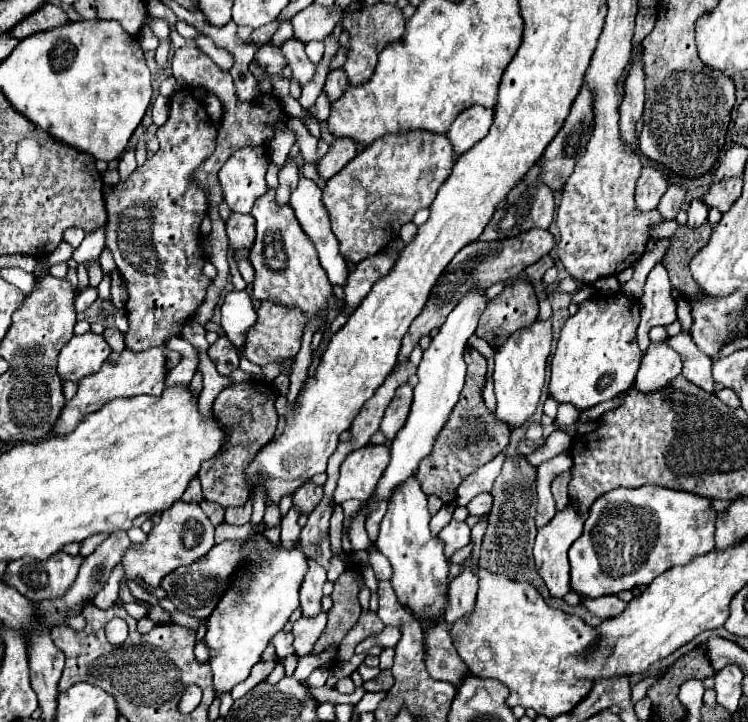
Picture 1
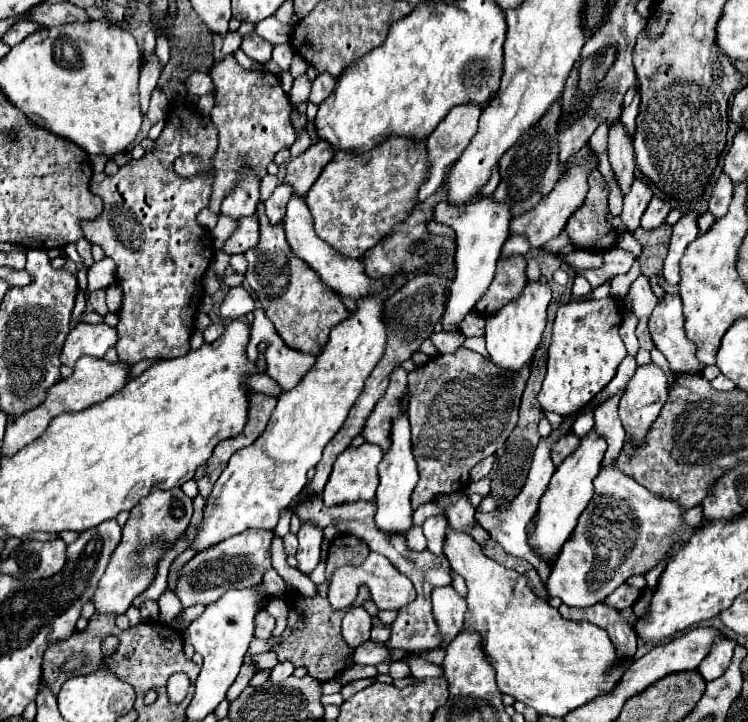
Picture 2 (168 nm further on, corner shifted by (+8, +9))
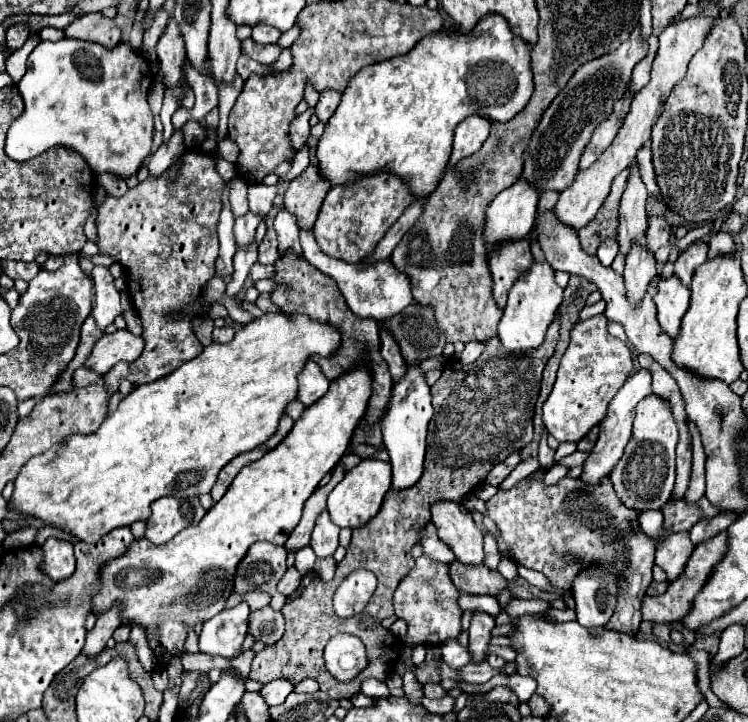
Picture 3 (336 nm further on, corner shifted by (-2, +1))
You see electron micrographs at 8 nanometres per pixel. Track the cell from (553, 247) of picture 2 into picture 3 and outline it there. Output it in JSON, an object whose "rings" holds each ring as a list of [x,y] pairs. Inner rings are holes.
{"rings":[[[628,170],[620,172],[620,176],[612,182],[610,194],[604,200],[604,204],[600,206],[598,214],[594,216],[592,222],[588,222],[584,228],[578,230],[578,240],[580,246],[586,254],[594,256],[598,246],[606,240],[606,238],[616,238],[618,236],[618,202],[620,196],[624,192],[624,184],[626,184],[626,176]]]}

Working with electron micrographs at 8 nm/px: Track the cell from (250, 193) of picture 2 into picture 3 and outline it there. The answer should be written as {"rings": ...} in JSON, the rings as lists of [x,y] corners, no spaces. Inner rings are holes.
{"rings":[[[246,212],[244,216],[236,218],[236,224],[234,224],[234,234],[236,234],[236,244],[238,246],[246,246],[254,240],[254,234],[256,234],[256,228],[258,224],[264,220],[262,214],[258,212]]]}

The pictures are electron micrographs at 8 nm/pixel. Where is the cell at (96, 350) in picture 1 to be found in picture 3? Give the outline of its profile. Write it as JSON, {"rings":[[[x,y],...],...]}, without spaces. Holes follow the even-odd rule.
{"rings":[[[118,330],[114,334],[104,334],[92,348],[84,362],[84,368],[94,370],[104,376],[118,362],[134,362],[144,348],[144,340],[128,330]]]}

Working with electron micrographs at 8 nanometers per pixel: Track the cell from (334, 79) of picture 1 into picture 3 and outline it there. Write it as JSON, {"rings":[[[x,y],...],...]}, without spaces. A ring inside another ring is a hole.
{"rings":[[[324,90],[320,92],[320,100],[316,104],[316,116],[320,118],[320,122],[328,122],[332,112],[338,108],[340,104],[340,94],[334,90]]]}

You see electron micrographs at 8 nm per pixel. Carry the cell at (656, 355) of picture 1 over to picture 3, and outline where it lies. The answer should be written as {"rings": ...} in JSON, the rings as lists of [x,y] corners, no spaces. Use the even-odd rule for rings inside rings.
{"rings":[[[656,394],[646,396],[636,406],[636,418],[632,428],[632,440],[626,446],[622,460],[614,468],[612,484],[620,500],[638,512],[658,510],[670,496],[674,488],[674,450],[678,442],[678,428],[672,418],[670,404]]]}

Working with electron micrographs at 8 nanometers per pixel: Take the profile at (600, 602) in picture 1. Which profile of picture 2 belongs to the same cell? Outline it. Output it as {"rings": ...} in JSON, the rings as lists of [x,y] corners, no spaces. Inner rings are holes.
{"rings":[[[622,584],[620,588],[616,588],[616,592],[612,592],[608,598],[606,598],[606,604],[618,608],[618,610],[624,610],[624,608],[632,608],[634,602],[640,598],[644,590],[640,588],[634,588],[630,584]]]}

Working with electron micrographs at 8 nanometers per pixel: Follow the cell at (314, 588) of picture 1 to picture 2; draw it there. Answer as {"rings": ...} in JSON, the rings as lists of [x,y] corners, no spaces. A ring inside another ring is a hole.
{"rings":[[[302,524],[298,532],[300,548],[298,548],[298,570],[302,574],[310,574],[320,562],[320,544],[322,544],[322,528],[314,524]]]}

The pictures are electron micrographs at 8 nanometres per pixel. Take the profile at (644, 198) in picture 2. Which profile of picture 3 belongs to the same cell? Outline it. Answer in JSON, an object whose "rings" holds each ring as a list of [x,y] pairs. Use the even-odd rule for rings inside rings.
{"rings":[[[638,242],[630,246],[630,252],[626,256],[626,266],[624,266],[624,280],[626,280],[626,290],[632,302],[642,300],[642,292],[646,292],[648,282],[656,274],[658,274],[656,260],[646,250],[646,246]]]}

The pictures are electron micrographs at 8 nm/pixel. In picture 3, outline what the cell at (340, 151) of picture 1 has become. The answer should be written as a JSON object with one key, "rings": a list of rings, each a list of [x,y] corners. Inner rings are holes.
{"rings":[[[310,164],[298,178],[294,178],[284,194],[284,206],[298,218],[300,228],[312,228],[320,204],[330,190],[330,182],[322,178],[318,166]]]}

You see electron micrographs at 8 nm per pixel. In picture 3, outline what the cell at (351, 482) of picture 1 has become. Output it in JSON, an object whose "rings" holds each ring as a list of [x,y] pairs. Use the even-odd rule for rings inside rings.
{"rings":[[[366,458],[358,466],[354,466],[352,470],[348,470],[344,480],[328,496],[330,520],[334,524],[338,524],[340,528],[354,530],[354,528],[364,526],[372,516],[378,514],[386,492],[390,490],[390,476],[392,476],[390,464],[382,462],[382,460],[374,460],[374,458]]]}

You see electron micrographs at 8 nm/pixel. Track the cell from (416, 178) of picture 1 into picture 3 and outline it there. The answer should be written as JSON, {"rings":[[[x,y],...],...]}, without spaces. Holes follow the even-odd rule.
{"rings":[[[380,172],[360,176],[350,184],[336,184],[330,188],[322,202],[312,232],[324,254],[346,262],[362,262],[374,254],[378,242],[384,238],[388,228],[402,216],[402,212],[412,204],[412,200],[414,194],[394,174]]]}

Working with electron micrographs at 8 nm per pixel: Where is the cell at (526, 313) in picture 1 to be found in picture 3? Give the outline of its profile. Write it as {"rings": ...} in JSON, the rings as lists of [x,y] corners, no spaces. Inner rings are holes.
{"rings":[[[516,240],[514,244],[506,244],[506,248],[500,248],[498,252],[494,252],[488,264],[494,280],[492,294],[498,308],[506,306],[508,290],[532,266],[532,262],[534,258],[532,258],[528,240]]]}

